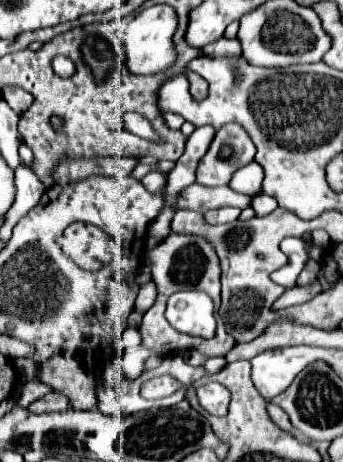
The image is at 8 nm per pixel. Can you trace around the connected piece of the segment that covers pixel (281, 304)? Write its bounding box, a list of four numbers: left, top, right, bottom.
[272,278,322,310]

